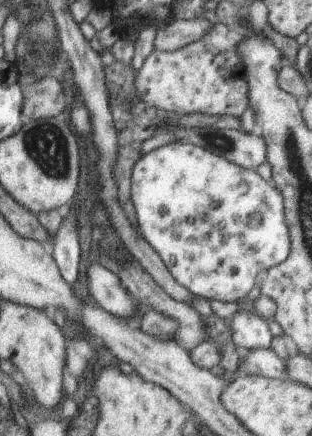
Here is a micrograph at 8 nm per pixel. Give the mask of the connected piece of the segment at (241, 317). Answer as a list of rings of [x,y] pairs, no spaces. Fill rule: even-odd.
[[[247,307],[238,309],[228,318],[232,340],[240,352],[270,348],[273,334],[266,320],[259,318]]]

